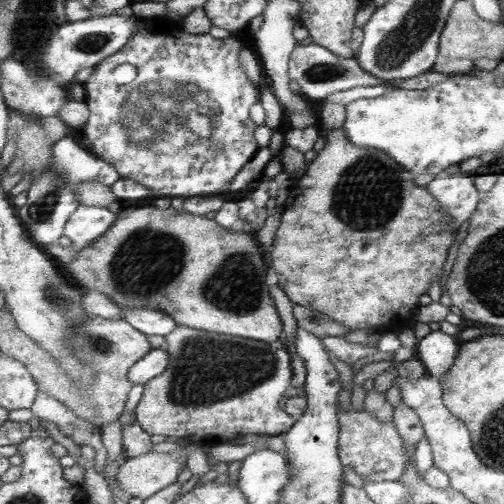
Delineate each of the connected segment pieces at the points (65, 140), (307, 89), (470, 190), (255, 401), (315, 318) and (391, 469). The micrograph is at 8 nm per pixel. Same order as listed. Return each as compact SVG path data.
M70 132L54 144L51 159L48 170L33 184L27 192L27 202L17 211L32 241L43 248L58 244L73 212L81 206L74 194L77 185L91 181L112 187L115 182L122 179L122 175L112 164L98 158Z
M319 44L299 45L293 53L289 66L289 78L299 84L301 93L313 101L325 102L327 96L343 90L351 90L357 86L380 86L385 82L377 76L372 76L360 65L356 57L341 58L337 53Z
M440 172L436 176L427 187L440 202L445 222L457 229L467 219L471 220L481 202L482 192L477 188L475 179L467 174Z
M178 325L177 330L174 330L169 336L166 336L165 339L167 342L167 350L170 354L169 358L171 358L169 367L167 367L167 370L161 374L161 376L153 378L153 380L150 380L145 384L140 401L135 408L136 422L143 427L145 432L152 435L176 436L185 438L187 442L213 447L231 443L233 440L242 441L260 435L277 435L281 434L281 432L287 433L295 426L295 423L298 420L293 418L285 408L279 408L279 400L283 398L283 392L287 392L287 389L291 387L291 378L293 378L291 354L289 354L289 350L287 350L285 339L281 338L278 341L266 343L260 340L219 334L216 332L207 332L206 330L197 330L196 328L189 328L188 326L181 325Z
M293 304L293 316L298 324L309 329L315 336L344 336L349 334L350 328L333 320L330 316L315 309L310 309L299 304Z
M365 407L360 412L340 409L341 423L340 459L344 466L350 467L361 476L364 482L399 481L408 467L408 448L404 447L404 437L396 424L381 422Z

